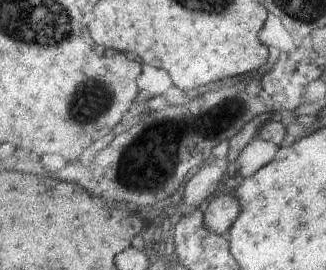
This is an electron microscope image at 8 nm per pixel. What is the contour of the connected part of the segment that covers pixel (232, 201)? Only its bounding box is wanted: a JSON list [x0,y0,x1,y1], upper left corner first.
[205,190,242,235]

